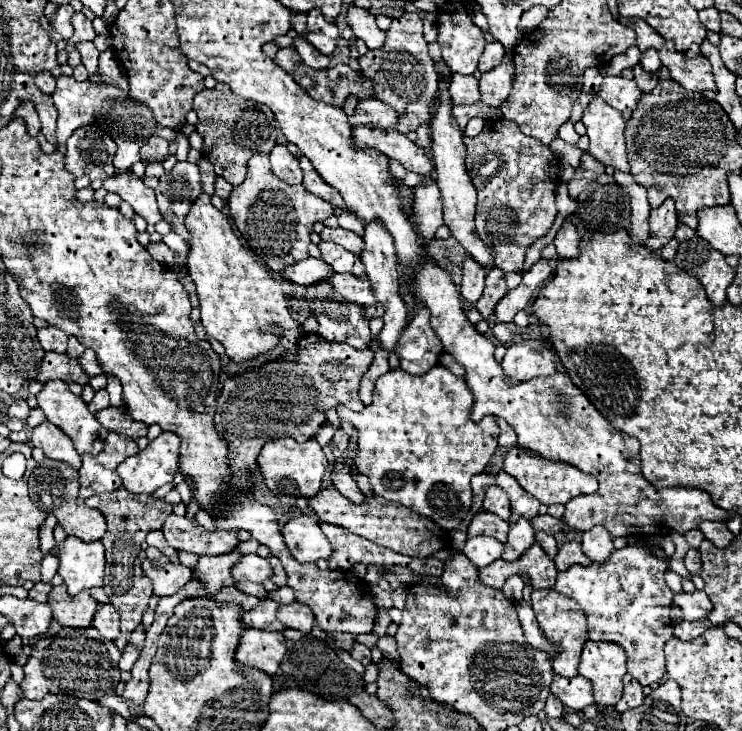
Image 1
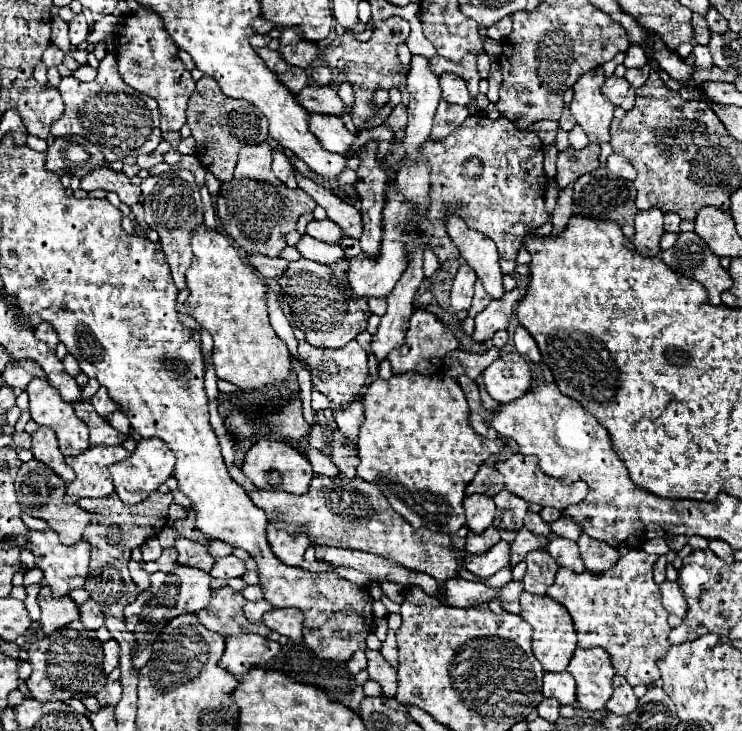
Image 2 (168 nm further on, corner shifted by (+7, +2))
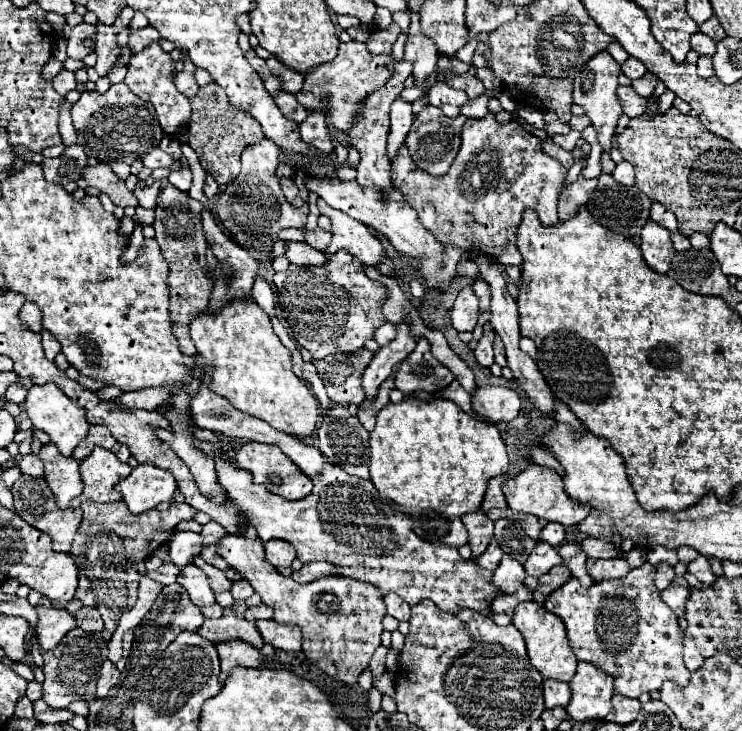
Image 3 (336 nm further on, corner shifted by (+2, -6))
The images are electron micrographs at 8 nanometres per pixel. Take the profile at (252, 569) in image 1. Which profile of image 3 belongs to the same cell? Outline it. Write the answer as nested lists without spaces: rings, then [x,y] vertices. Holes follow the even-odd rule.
[[[200,556],[192,558],[192,564],[194,564],[194,566],[198,566],[200,570],[204,570],[204,574],[208,576],[210,586],[212,586],[212,590],[214,590],[214,592],[224,592],[224,590],[230,590],[230,588],[232,588],[232,582],[226,578],[226,574],[224,574],[222,570],[218,570],[216,566],[206,564]]]

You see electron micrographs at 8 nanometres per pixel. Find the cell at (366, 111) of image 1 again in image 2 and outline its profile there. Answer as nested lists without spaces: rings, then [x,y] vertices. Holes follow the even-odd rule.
[[[309,84],[307,88],[303,88],[299,94],[297,94],[297,100],[301,102],[301,106],[305,106],[307,110],[311,112],[317,112],[317,114],[333,114],[333,116],[341,116],[343,110],[349,110],[343,100],[335,94],[335,90],[331,90],[331,86],[315,86],[315,84]]]

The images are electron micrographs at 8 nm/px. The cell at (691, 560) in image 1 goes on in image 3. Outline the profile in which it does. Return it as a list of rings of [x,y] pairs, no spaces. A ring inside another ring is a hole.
[[[696,558],[694,562],[690,562],[690,564],[688,564],[688,572],[694,574],[702,584],[712,584],[712,582],[716,582],[716,576],[714,576],[710,564],[706,562],[706,558]]]

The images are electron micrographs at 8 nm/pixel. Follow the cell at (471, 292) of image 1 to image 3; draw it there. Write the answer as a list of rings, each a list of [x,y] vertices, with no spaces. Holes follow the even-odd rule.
[[[464,286],[452,308],[452,326],[458,332],[472,332],[478,320],[478,298],[472,292],[472,286]]]

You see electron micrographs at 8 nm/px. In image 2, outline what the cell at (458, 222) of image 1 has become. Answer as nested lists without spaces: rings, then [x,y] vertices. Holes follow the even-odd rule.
[[[447,210],[445,214],[445,226],[447,234],[453,240],[453,244],[459,248],[461,258],[475,270],[477,278],[483,282],[485,290],[493,298],[503,296],[503,272],[499,268],[499,256],[495,242],[463,224],[461,216],[455,214],[453,210]]]

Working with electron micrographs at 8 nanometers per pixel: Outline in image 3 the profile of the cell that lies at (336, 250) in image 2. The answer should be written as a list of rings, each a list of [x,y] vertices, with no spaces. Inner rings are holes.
[[[286,242],[286,254],[284,254],[292,264],[298,266],[322,266],[326,264],[328,256],[310,248],[306,242]]]

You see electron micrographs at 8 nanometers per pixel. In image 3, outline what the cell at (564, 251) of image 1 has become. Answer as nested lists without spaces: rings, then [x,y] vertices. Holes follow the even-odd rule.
[[[578,176],[572,184],[568,184],[562,192],[560,192],[560,200],[558,200],[558,216],[562,220],[568,220],[572,218],[578,208],[582,208],[588,200],[590,200],[590,194],[596,190],[596,184],[598,180],[588,180],[584,176]]]

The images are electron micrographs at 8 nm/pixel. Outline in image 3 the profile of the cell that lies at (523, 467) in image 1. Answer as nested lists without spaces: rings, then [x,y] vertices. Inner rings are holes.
[[[530,464],[518,476],[506,480],[502,490],[504,490],[508,506],[512,510],[532,514],[532,516],[536,516],[540,520],[558,522],[562,526],[574,526],[574,524],[580,524],[588,516],[588,504],[580,504],[580,502],[568,498],[568,494],[564,494],[562,478],[552,468],[546,468],[546,466]]]

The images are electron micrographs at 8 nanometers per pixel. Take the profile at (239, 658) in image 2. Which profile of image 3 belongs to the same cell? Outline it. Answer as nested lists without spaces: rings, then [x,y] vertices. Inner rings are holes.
[[[232,640],[232,642],[218,642],[216,644],[218,650],[218,658],[220,658],[220,682],[224,682],[228,678],[228,672],[234,666],[244,666],[244,668],[258,668],[262,662],[262,654],[260,650],[256,650],[254,646],[248,646],[248,642],[240,642],[240,640]]]

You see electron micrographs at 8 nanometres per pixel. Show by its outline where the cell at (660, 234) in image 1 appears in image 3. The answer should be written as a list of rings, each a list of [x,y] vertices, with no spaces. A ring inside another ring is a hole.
[[[652,220],[642,228],[640,250],[642,250],[642,256],[644,256],[646,264],[660,274],[668,272],[672,256],[676,254],[670,232],[664,230],[662,226],[658,226]]]

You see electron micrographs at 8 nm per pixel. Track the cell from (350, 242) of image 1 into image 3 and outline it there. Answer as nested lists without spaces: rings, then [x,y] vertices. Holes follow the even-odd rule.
[[[312,228],[312,230],[306,230],[304,232],[304,242],[316,250],[324,250],[332,240],[332,232],[328,230],[322,230],[322,228]]]

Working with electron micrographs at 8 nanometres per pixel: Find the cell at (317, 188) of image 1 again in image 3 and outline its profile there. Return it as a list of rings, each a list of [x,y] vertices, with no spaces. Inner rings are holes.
[[[318,198],[318,210],[320,214],[328,216],[332,220],[332,242],[326,246],[324,254],[334,254],[340,248],[346,248],[352,256],[356,256],[366,266],[380,266],[380,260],[384,258],[384,248],[378,238],[374,238],[368,232],[368,226],[362,222],[350,218],[348,214],[330,208],[322,198]]]

